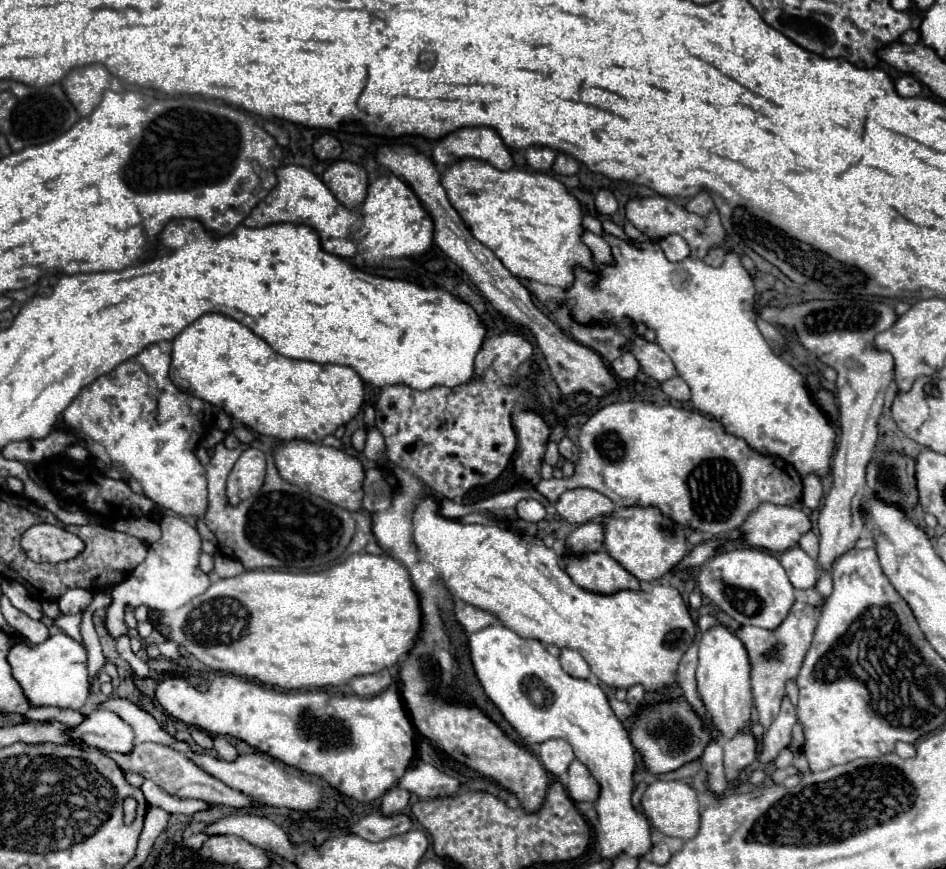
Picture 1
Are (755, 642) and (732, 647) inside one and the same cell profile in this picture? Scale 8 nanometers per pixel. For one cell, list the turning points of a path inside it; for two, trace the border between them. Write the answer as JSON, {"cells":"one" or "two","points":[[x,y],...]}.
{"cells":"two","points":[[735,632],[736,636],[744,643],[746,650],[748,650],[751,662],[754,712]]}

